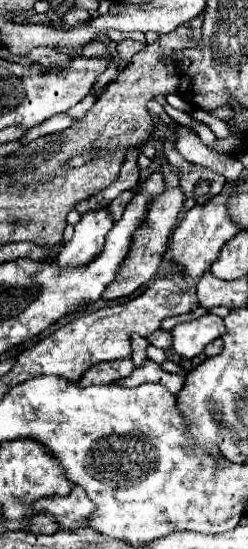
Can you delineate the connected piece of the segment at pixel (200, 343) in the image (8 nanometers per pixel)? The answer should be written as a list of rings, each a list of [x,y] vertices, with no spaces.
[[[209,312],[209,314],[201,316],[201,318],[197,318],[197,320],[177,324],[171,330],[173,350],[177,354],[181,354],[183,358],[195,358],[205,350],[205,346],[211,340],[219,338],[221,334],[225,334],[223,320]]]

